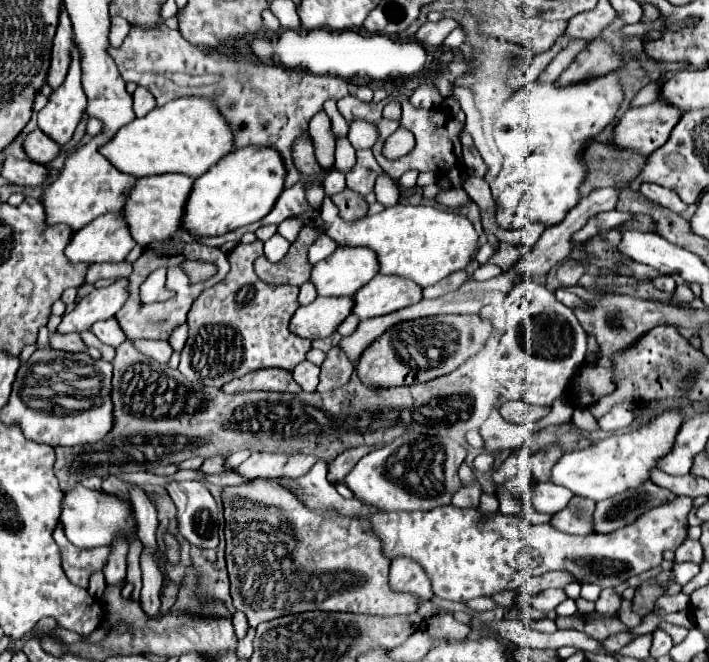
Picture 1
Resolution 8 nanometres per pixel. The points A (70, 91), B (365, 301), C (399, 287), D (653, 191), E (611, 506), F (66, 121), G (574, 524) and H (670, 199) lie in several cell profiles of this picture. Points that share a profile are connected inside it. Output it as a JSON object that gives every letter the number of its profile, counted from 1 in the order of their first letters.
{"A":1,"B":2,"C":2,"D":3,"E":4,"F":1,"G":5,"H":3}

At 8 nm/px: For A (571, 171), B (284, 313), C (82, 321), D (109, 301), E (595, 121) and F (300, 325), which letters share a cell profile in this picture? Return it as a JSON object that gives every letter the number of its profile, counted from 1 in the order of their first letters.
{"A":1,"B":2,"C":3,"D":3,"E":1,"F":4}

